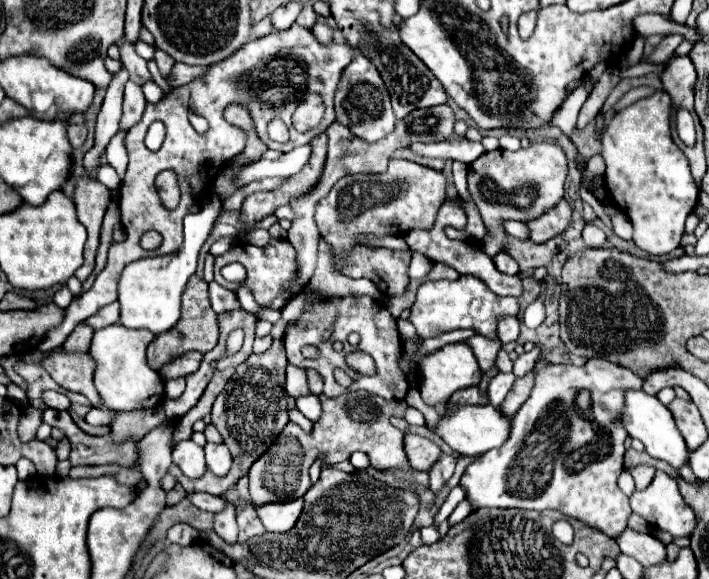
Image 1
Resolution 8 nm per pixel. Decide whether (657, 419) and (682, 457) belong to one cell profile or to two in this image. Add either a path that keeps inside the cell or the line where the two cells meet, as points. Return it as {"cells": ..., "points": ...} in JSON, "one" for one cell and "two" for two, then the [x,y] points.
{"cells":"one","points":[[665,438]]}

